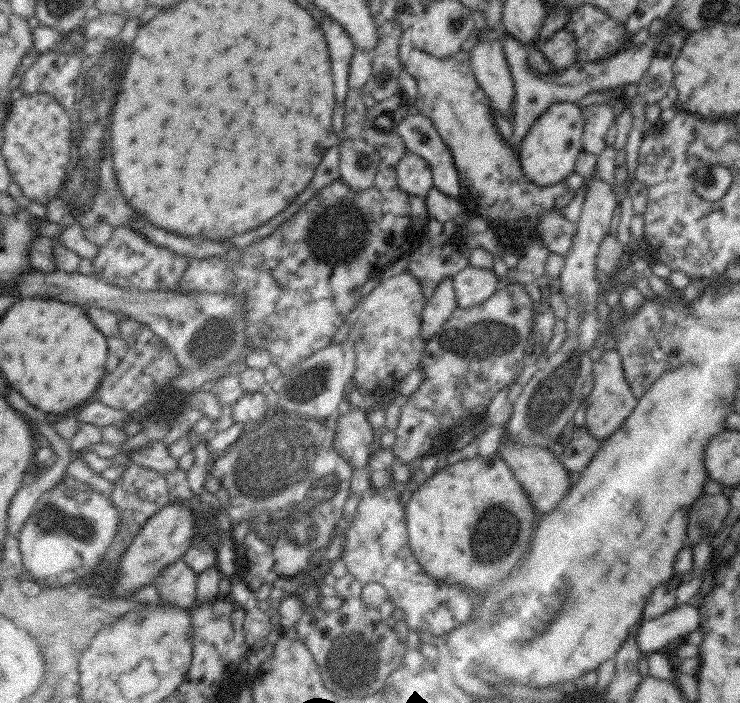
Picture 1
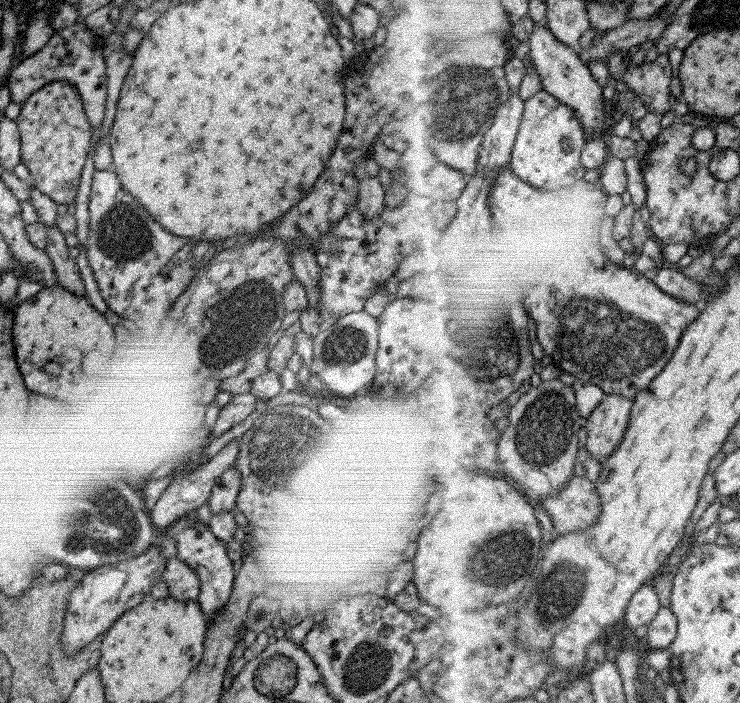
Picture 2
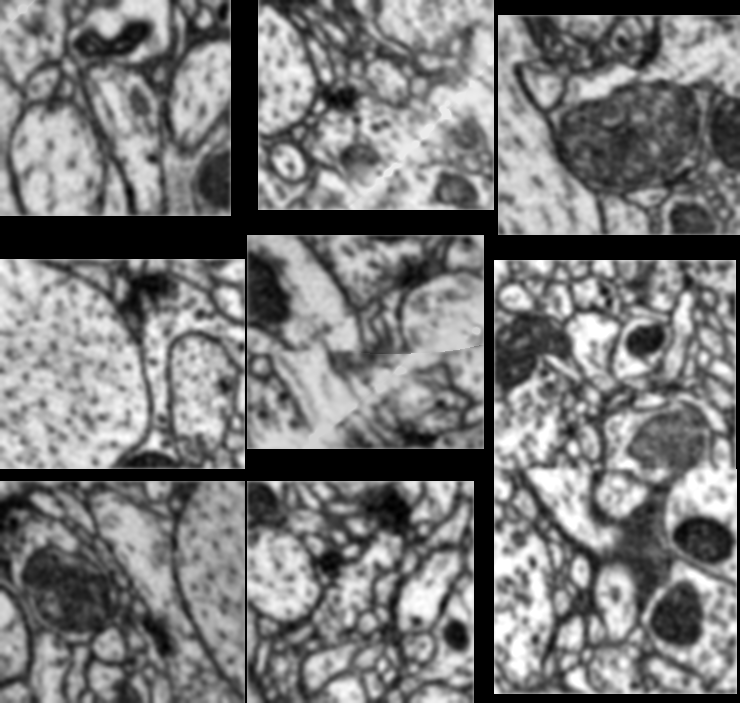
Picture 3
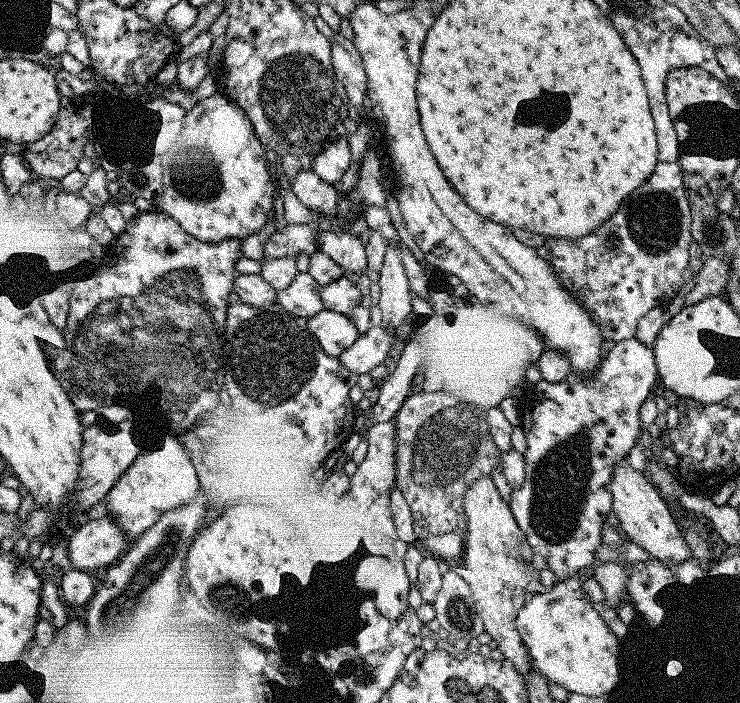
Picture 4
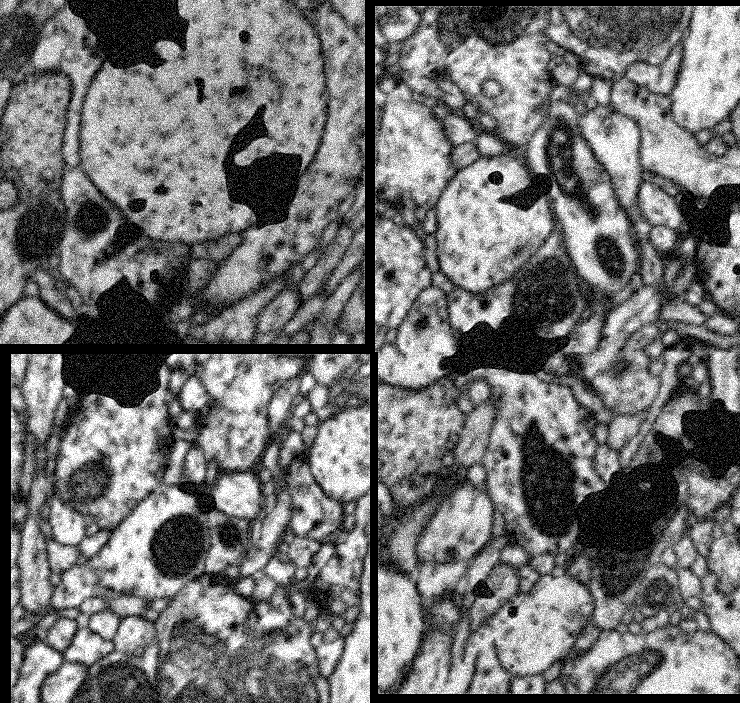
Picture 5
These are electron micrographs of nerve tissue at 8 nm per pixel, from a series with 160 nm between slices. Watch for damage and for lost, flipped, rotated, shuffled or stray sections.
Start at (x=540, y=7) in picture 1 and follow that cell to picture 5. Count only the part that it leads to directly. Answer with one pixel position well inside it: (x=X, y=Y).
(x=238, y=495)

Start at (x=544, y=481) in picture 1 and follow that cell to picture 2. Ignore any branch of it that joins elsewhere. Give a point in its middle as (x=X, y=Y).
(x=577, y=508)

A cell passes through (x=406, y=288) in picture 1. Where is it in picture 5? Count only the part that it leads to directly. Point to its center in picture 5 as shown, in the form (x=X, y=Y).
(x=58, y=691)

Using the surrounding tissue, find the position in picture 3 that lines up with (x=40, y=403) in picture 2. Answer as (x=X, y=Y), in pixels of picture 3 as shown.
(x=420, y=379)

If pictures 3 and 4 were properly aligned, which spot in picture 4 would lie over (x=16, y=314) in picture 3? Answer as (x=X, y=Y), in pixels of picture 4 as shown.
(x=522, y=33)

